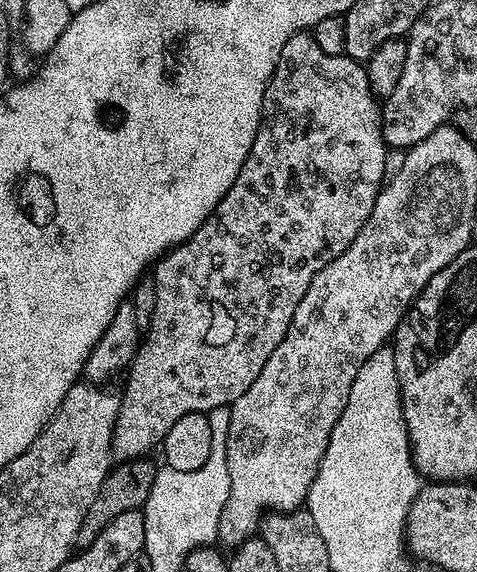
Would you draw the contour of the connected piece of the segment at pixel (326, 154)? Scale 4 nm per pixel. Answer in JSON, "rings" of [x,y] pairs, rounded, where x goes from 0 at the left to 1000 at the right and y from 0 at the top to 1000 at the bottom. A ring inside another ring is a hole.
{"rings":[[[625,56],[593,77],[593,91],[577,112],[577,126],[556,150],[551,189],[547,191],[547,220],[539,227],[535,245],[526,252],[526,266],[484,329],[459,350],[459,357],[434,378],[434,385],[388,423],[363,432],[352,444],[338,446],[319,474],[317,484],[325,497],[325,545],[317,552],[312,575],[302,579],[300,596],[287,610],[275,638],[268,642],[270,663],[262,668],[262,682],[254,689],[249,727],[241,734],[237,750],[237,801],[268,804],[302,801],[314,790],[340,778],[350,755],[379,727],[392,722],[428,724],[461,710],[486,710],[526,671],[535,671],[535,657],[551,650],[551,636],[560,636],[560,622],[585,608],[585,594],[602,587],[602,573],[618,552],[618,538],[627,538],[627,524],[644,510],[656,484],[694,455],[702,455],[753,413],[761,392],[782,369],[790,337],[799,334],[809,316],[807,267],[811,257],[807,243],[799,240],[799,194],[792,173],[774,152],[774,124],[759,110],[742,101],[727,101],[721,94],[686,98],[669,77],[660,77],[654,58]]]}

